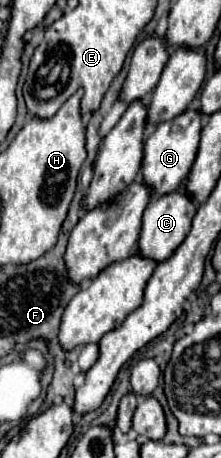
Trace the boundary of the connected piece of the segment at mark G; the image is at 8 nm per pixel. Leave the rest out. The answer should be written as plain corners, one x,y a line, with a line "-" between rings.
188,107
182,115
166,121
166,123
158,123
154,133
148,135
148,139
144,143
142,177
154,189
154,193
170,193
186,181
186,177
194,165
196,153
198,153
202,123
204,123
204,115
196,107

